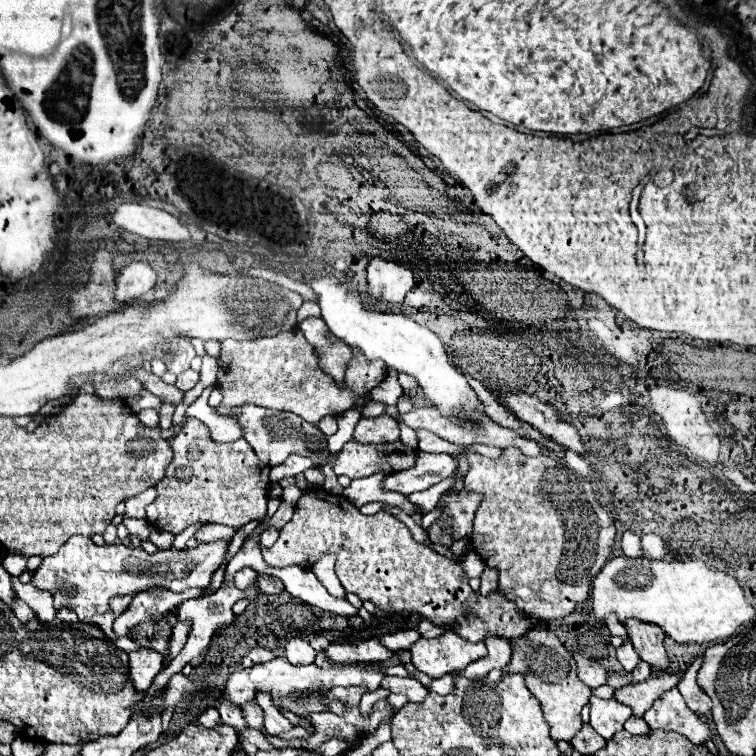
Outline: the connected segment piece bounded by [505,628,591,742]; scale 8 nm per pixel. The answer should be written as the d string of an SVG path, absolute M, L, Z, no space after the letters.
M533 628L527 636L519 640L511 640L513 658L507 664L505 672L519 672L525 676L527 688L541 702L545 720L551 726L551 736L555 740L571 740L581 730L581 708L589 704L591 688L583 684L577 676L577 664L573 654L559 642L559 638L551 630Z

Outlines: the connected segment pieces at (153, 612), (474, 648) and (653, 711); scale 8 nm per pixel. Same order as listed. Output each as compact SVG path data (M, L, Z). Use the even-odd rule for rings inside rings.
M167 588L143 590L143 592L133 596L133 602L129 604L129 608L115 620L113 630L117 634L125 636L139 622L145 622L145 620L157 618L157 616L165 616L173 608L177 608L181 602L185 602L189 598L199 598L201 594L203 594L203 590L199 590L199 588L187 588L179 594L171 592Z
M445 632L443 636L439 638L419 638L413 646L409 649L411 653L411 662L419 672L427 674L429 678L439 678L439 676L445 676L453 670L463 670L467 664L487 656L487 648L483 642L475 644L475 642L469 642L469 640L463 640L461 636L457 636L455 632Z
M677 688L665 692L645 716L645 722L653 730L665 732L679 732L681 736L689 738L693 744L705 744L711 740L709 726L687 708L681 692Z

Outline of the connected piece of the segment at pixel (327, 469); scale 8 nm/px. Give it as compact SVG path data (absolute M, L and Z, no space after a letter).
M337 454L331 456L331 460L325 466L321 467L326 477L323 483L323 489L330 494L342 495L344 489L338 483L337 475L333 472L333 462L335 462L335 458L337 458Z

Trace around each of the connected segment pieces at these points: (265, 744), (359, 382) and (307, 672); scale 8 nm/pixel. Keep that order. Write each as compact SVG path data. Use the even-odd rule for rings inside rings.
M245 728L241 736L243 736L243 740L247 740L247 742L255 744L259 750L271 750L271 748L273 748L273 746L269 744L269 740L263 736L263 732L259 732L259 730L253 730L253 728Z
M299 328L259 340L223 340L217 372L217 388L221 390L223 400L217 410L223 416L237 416L239 412L231 408L255 404L271 410L289 410L303 420L317 424L323 416L339 416L353 408L359 396L363 398L387 378L387 366L381 360L363 364L363 352L357 346L353 346L353 358L349 360L346 371L345 384L341 388L333 376L327 376L327 372L320 368L315 348L305 340Z
M395 654L387 662L375 662L367 668L347 666L347 668L329 668L329 670L315 668L315 664L293 666L293 664L287 662L287 658L273 658L269 662L263 662L263 664L257 664L253 668L249 668L249 670L237 670L235 674L231 674L225 688L223 688L223 692L227 692L227 696L231 696L231 702L239 704L239 706L245 704L245 702L255 700L255 690L269 692L273 696L275 706L283 706L283 708L291 710L297 716L311 714L311 712L323 712L323 710L343 712L341 702L331 702L327 706L323 704L323 698L331 688L359 684L359 686L367 686L369 692L375 692L381 686L381 680L383 680L383 674L379 672L379 668L387 668L387 666L395 666L395 664L399 664L399 654Z

